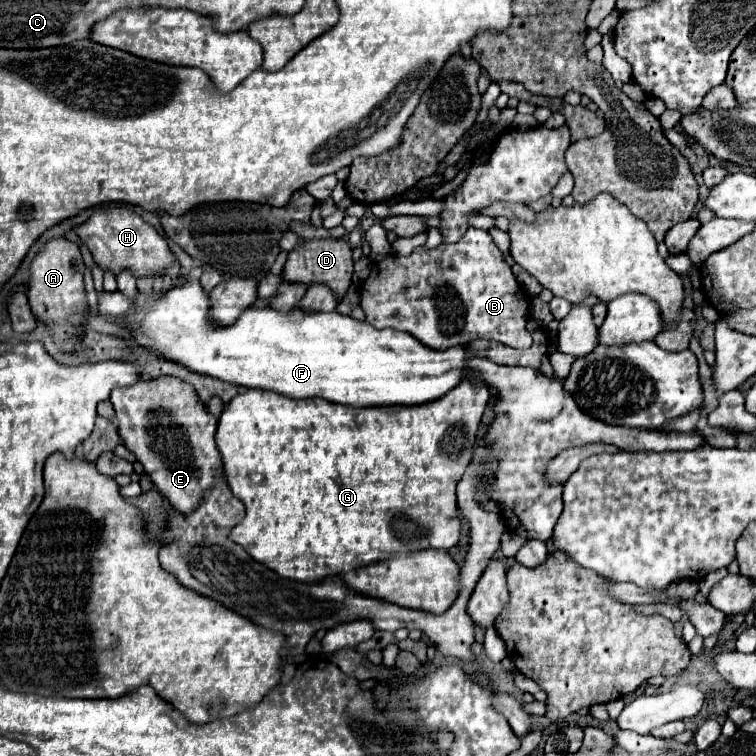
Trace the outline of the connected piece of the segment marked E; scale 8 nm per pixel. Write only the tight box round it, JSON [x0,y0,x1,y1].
[110,377,222,513]

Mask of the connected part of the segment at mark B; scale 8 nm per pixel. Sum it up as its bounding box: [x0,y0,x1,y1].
[360,227,532,351]

